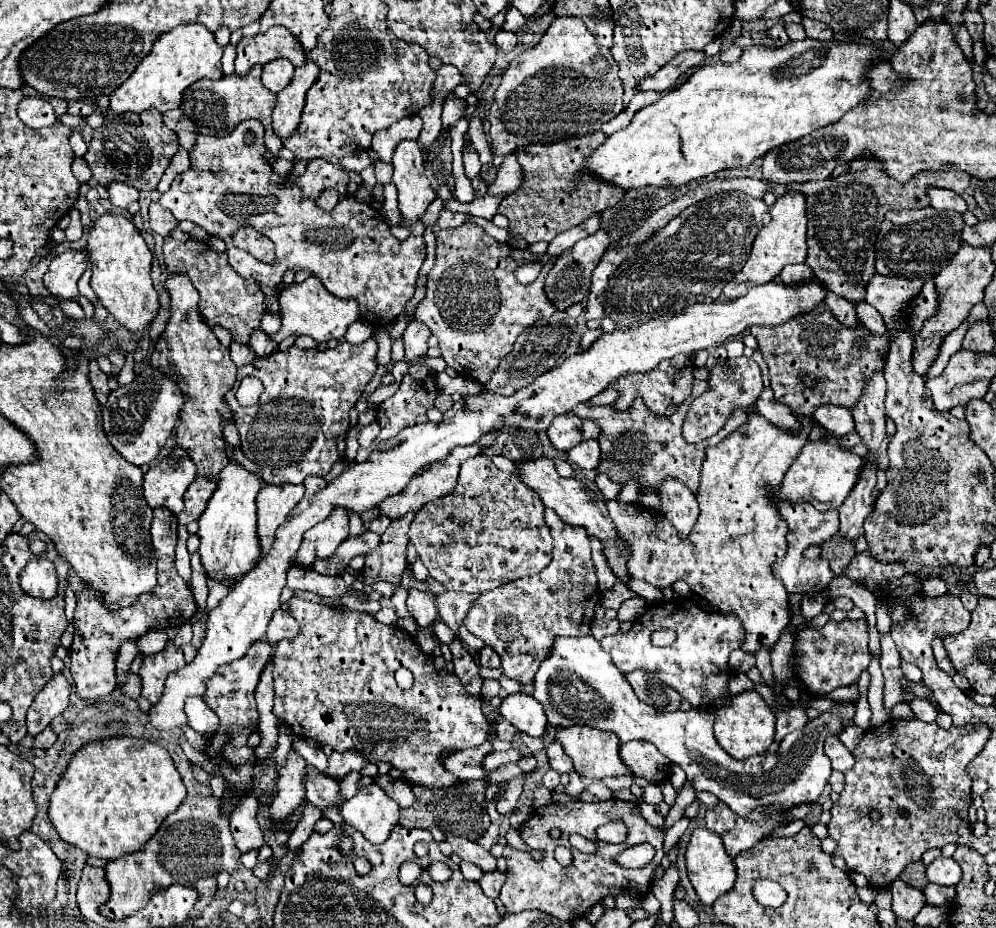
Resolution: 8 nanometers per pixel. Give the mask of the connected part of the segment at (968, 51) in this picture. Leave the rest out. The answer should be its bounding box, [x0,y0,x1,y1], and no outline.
[957,25,973,60]

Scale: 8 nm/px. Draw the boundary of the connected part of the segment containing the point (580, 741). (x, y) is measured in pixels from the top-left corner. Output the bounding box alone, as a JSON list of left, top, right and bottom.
[555,725,633,781]

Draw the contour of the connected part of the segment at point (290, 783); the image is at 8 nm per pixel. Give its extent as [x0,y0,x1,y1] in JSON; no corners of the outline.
[269,749,307,821]

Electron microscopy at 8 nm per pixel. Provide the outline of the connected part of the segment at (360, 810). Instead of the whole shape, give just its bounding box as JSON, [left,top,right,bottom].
[341,785,399,843]

